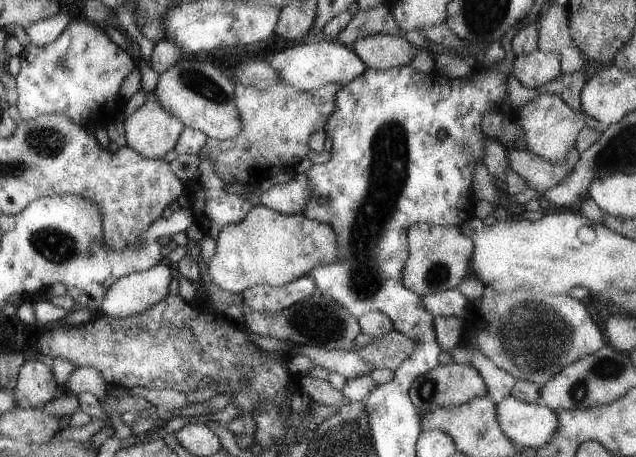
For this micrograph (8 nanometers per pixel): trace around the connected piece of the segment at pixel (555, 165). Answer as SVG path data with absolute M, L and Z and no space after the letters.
M575 148L566 155L564 162L550 162L530 150L508 149L509 166L518 173L528 187L544 192L559 185L576 166L580 153Z

